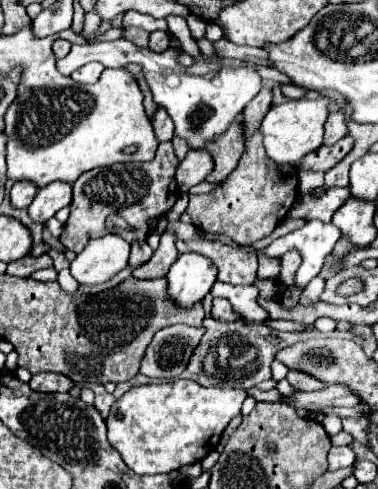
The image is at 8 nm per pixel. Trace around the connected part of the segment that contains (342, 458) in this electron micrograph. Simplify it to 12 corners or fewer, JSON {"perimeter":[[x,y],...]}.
{"perimeter":[[331,446],[329,470],[355,464],[349,446]]}

